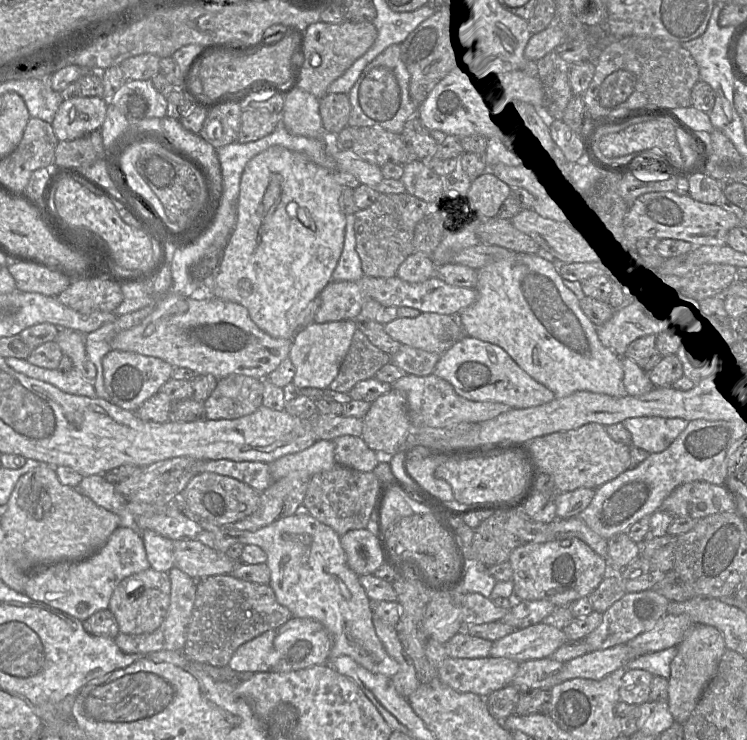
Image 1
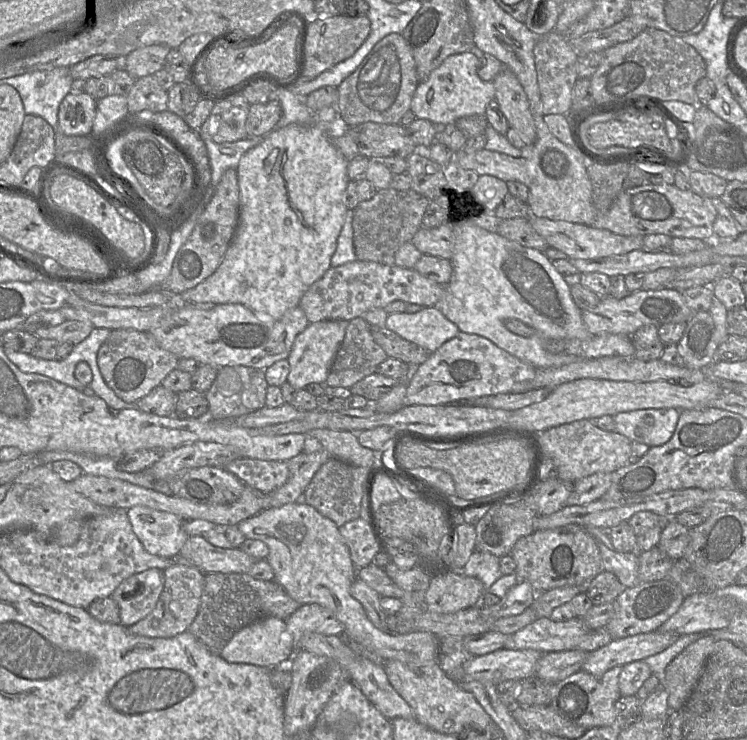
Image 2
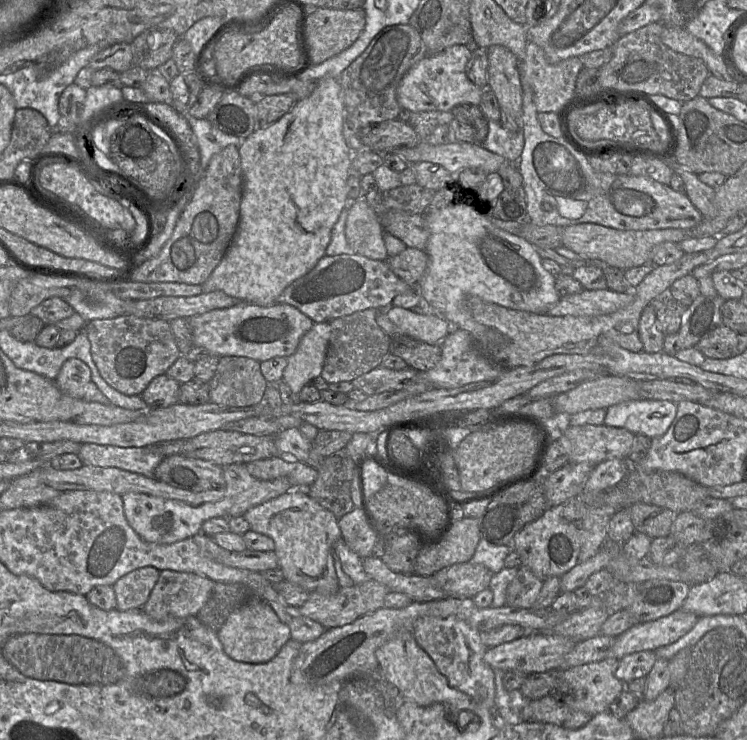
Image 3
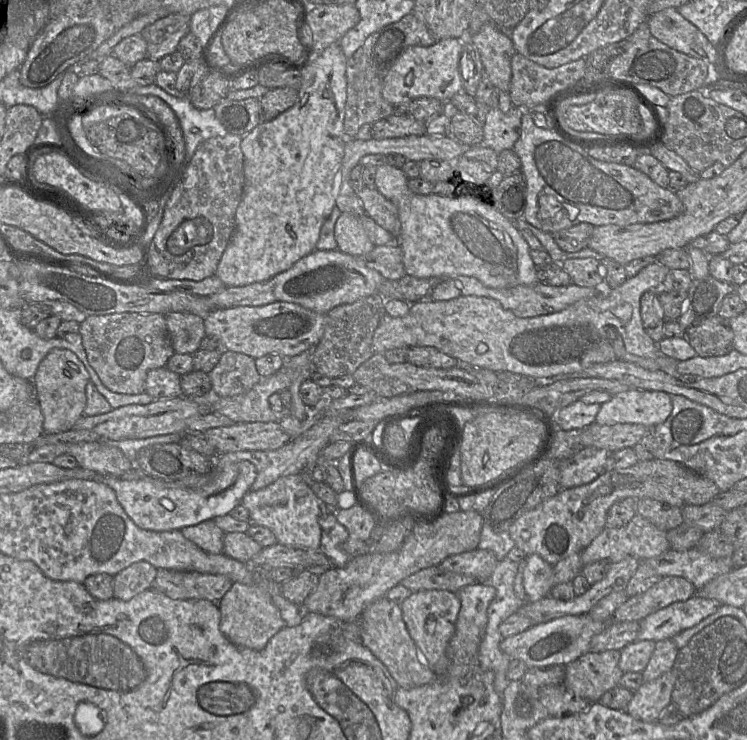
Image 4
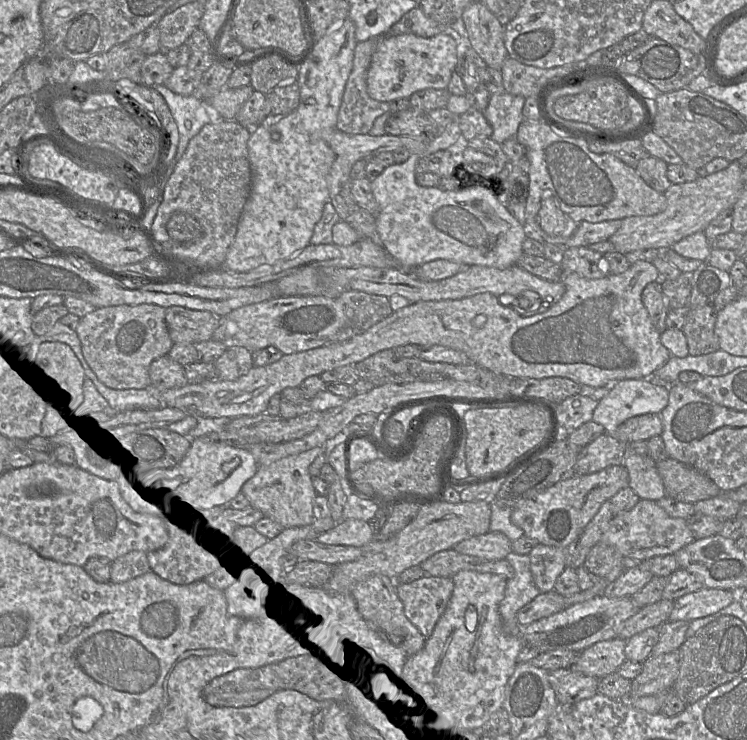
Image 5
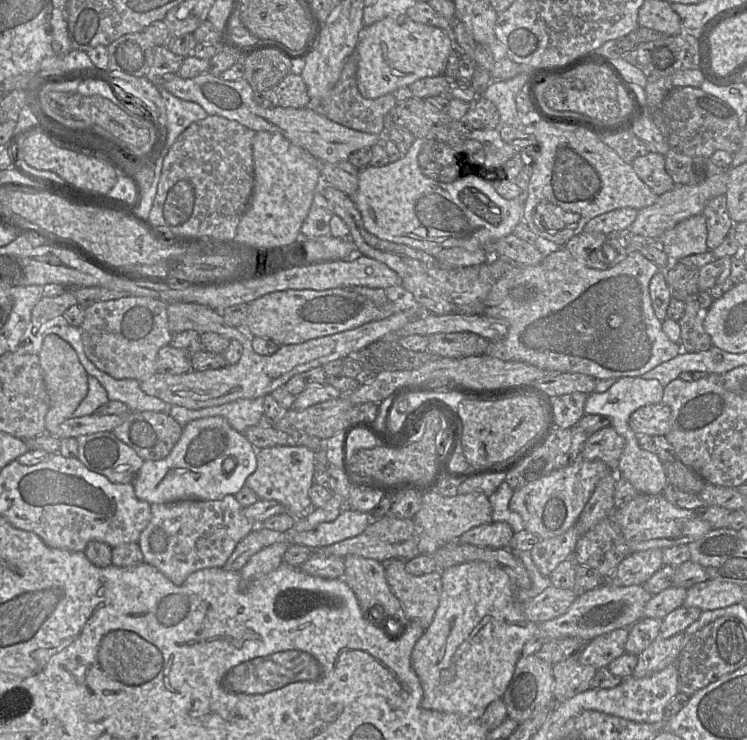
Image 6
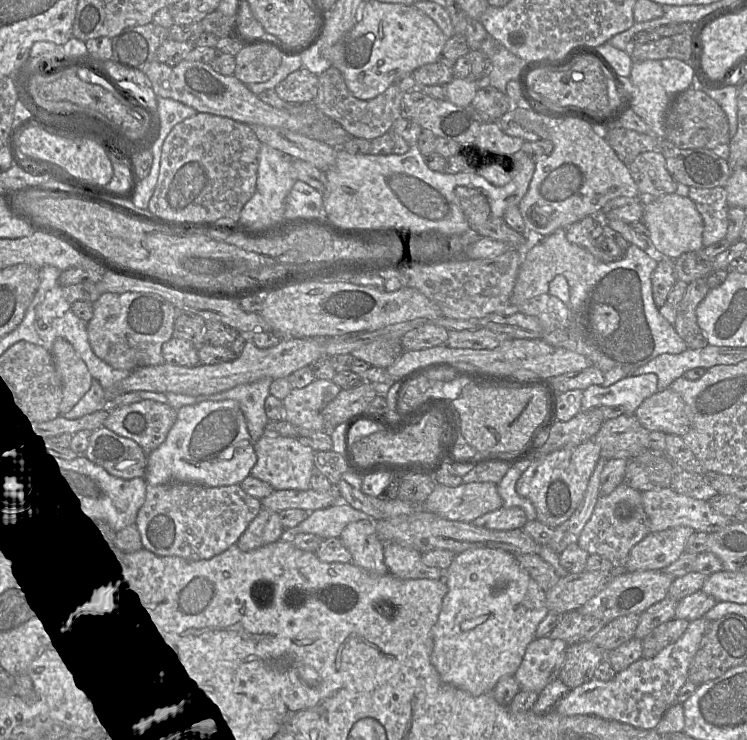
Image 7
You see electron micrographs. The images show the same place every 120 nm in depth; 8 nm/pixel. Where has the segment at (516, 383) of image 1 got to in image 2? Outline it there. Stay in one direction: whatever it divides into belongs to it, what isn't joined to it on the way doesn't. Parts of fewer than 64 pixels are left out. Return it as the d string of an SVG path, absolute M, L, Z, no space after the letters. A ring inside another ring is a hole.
M459 331L453 338L432 352L425 362L413 368L407 381L404 406L415 404L446 405L497 394L527 392L532 390L532 379L535 372L534 367L499 348L487 338Z

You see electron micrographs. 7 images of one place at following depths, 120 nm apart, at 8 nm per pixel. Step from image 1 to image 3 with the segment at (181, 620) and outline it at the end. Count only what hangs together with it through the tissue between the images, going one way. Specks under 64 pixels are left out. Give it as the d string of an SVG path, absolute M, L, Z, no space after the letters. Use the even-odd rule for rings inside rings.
M162 570L141 609L156 621L196 616L213 585L212 580L195 573Z

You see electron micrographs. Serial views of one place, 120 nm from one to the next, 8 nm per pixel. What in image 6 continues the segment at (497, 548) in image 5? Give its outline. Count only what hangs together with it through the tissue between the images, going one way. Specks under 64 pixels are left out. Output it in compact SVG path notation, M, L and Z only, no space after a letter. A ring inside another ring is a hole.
M494 522L474 527L459 538L458 542L478 547L509 548L514 535L507 522Z

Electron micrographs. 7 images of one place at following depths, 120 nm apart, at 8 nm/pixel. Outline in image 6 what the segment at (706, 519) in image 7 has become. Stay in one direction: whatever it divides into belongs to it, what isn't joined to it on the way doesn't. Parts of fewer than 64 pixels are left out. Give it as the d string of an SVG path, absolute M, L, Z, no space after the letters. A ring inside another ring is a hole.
M638 493L634 499L621 508L616 508L615 518L632 552L688 545L713 529L707 521L696 514L695 510L676 507L662 494Z

